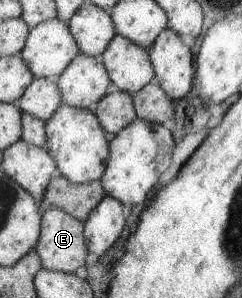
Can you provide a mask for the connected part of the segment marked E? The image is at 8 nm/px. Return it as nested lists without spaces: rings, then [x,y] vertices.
[[[57,208],[45,210],[42,214],[42,237],[36,250],[42,257],[43,268],[74,274],[79,267],[87,263],[90,252],[86,242],[84,221]]]

